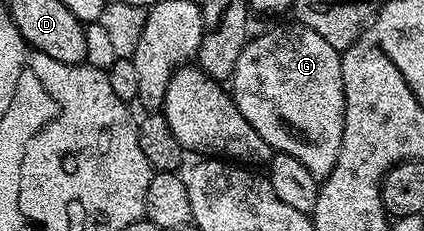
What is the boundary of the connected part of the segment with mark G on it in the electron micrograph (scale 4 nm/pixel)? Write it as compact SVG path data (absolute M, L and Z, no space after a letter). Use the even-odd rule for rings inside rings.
M290 23L250 36L231 78L231 96L243 118L273 151L295 155L318 179L331 173L345 122L341 53L306 25Z

